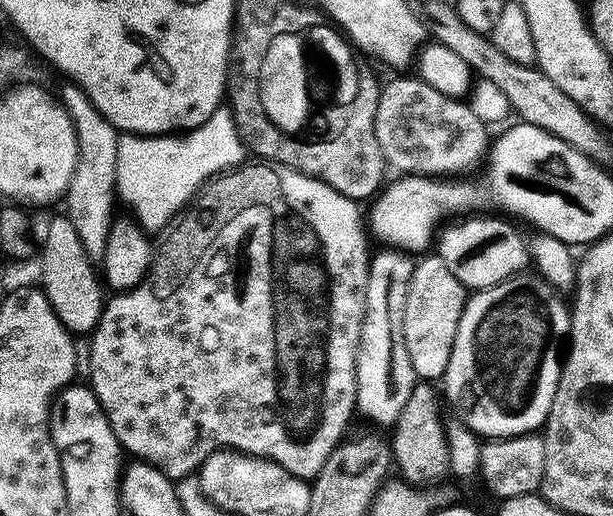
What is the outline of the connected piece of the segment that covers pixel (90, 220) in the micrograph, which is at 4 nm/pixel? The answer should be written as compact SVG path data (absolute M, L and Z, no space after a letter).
M70 82L64 85L61 103L73 122L79 147L77 170L73 174L73 182L65 197L65 205L67 204L65 216L73 222L73 226L77 226L81 246L85 246L91 261L102 262L109 242L111 225L116 215L114 214L115 204L117 205L115 178L117 176L117 146L121 134L107 121L105 114L101 114L101 110L93 106L85 90L81 90L76 84Z

